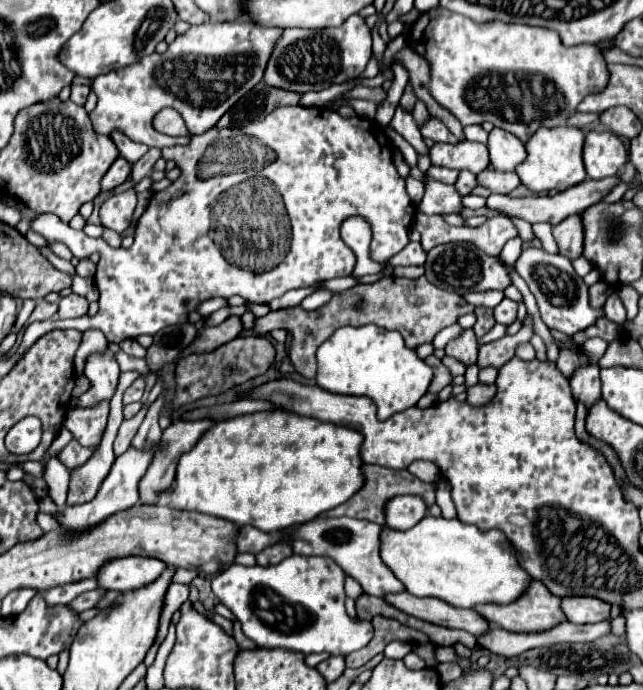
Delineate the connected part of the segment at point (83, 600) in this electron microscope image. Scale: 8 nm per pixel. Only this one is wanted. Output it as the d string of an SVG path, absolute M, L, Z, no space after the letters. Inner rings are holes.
M100 587L94 589L94 591L82 593L82 595L78 595L74 601L70 601L68 607L72 607L72 611L76 611L76 613L86 611L86 609L92 609L92 607L98 603L98 599L102 597L102 593L104 593L104 589L100 589Z

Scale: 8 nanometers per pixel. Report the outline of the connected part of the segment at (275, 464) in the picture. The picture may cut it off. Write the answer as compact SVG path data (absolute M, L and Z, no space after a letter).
M264 411L238 415L218 421L200 443L180 457L174 491L168 495L168 505L182 511L198 511L232 523L252 525L264 533L282 531L316 519L344 501L348 501L364 485L360 445L364 435L334 423L322 423L312 417L302 417L292 411Z

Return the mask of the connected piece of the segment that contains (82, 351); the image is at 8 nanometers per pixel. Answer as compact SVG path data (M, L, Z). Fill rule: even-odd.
M86 329L82 333L82 343L80 343L76 359L74 359L76 373L82 375L82 371L84 371L84 359L88 355L92 355L92 351L104 351L106 347L108 347L108 341L106 341L106 337L104 337L102 331L98 331L98 329Z

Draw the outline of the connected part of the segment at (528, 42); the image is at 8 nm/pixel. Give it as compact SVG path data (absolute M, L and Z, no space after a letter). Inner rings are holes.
M434 7L418 17L418 21L410 29L408 45L420 55L420 45L424 47L424 57L430 65L430 95L448 109L462 127L480 125L484 121L494 123L504 131L510 131L520 141L528 141L528 137L540 127L556 127L566 125L566 119L576 113L580 99L590 93L602 91L608 85L608 69L604 55L600 53L598 67L598 49L594 45L574 45L564 47L560 35L552 29L530 27L530 25L512 25L502 21L490 23L474 23L472 19L452 13L444 7Z

